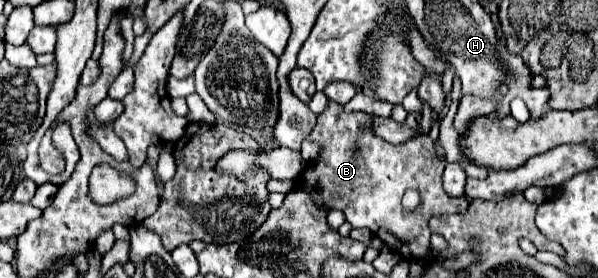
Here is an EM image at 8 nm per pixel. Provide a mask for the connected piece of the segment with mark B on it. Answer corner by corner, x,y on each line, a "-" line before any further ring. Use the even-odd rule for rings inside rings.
330,102
328,108
318,116
318,122
314,126
314,132
310,132
310,140
320,144
320,156
310,162
310,166
302,172
300,184
304,192
308,192
316,206
322,210
342,210
346,220
354,228
368,228
374,236
378,236
386,246
394,248
396,252
402,254
406,260
418,260
430,250
430,230
428,230
428,220
434,214
464,214
468,208
466,196
452,198
444,192
442,188
442,172
446,166
446,160
438,158
434,152
434,142
428,136
416,136
410,138
402,144
388,144
386,140
378,138
372,134
370,128
370,114
364,112
350,112
346,114
340,104
-
406,190
418,190
422,204
414,212
402,210
402,194

